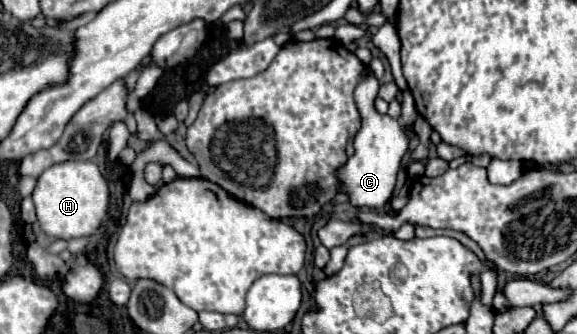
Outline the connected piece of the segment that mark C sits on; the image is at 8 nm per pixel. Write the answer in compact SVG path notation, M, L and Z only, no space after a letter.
M367 77L355 89L355 103L361 111L363 125L355 137L355 155L349 157L345 167L341 167L337 173L337 177L341 181L341 189L351 195L351 203L355 207L379 209L389 201L389 197L393 195L393 187L395 187L395 179L397 179L397 173L401 167L401 159L409 147L409 137L405 135L405 127L407 127L407 123L413 123L413 119L417 115L411 93L405 93L405 99L401 105L403 107L401 119L393 119L389 115L377 113L373 107L377 91L379 91L379 81L375 77Z

